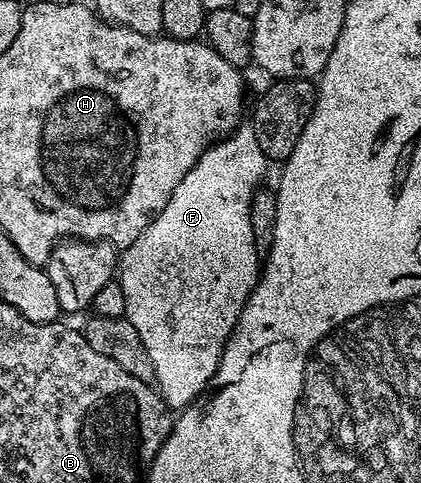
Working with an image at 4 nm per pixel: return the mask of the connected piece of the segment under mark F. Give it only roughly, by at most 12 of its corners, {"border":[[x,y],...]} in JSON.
{"border":[[250,126],[216,142],[118,260],[158,394],[219,367],[261,257]]}

